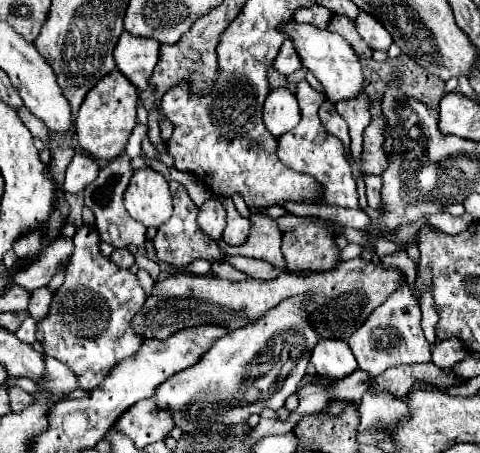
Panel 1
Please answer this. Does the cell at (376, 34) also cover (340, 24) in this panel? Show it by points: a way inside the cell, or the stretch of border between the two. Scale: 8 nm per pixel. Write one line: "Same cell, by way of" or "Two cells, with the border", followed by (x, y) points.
Two cells, with the border (354, 19), (357, 27), (357, 32), (361, 35), (361, 38), (363, 38), (363, 40), (365, 40), (365, 42), (367, 42), (367, 44), (374, 51)

